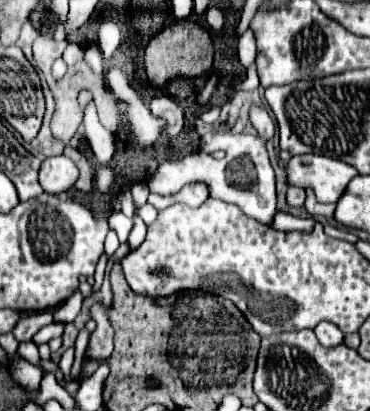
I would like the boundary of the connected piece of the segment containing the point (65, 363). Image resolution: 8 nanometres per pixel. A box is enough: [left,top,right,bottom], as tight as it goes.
[58,347,74,382]

